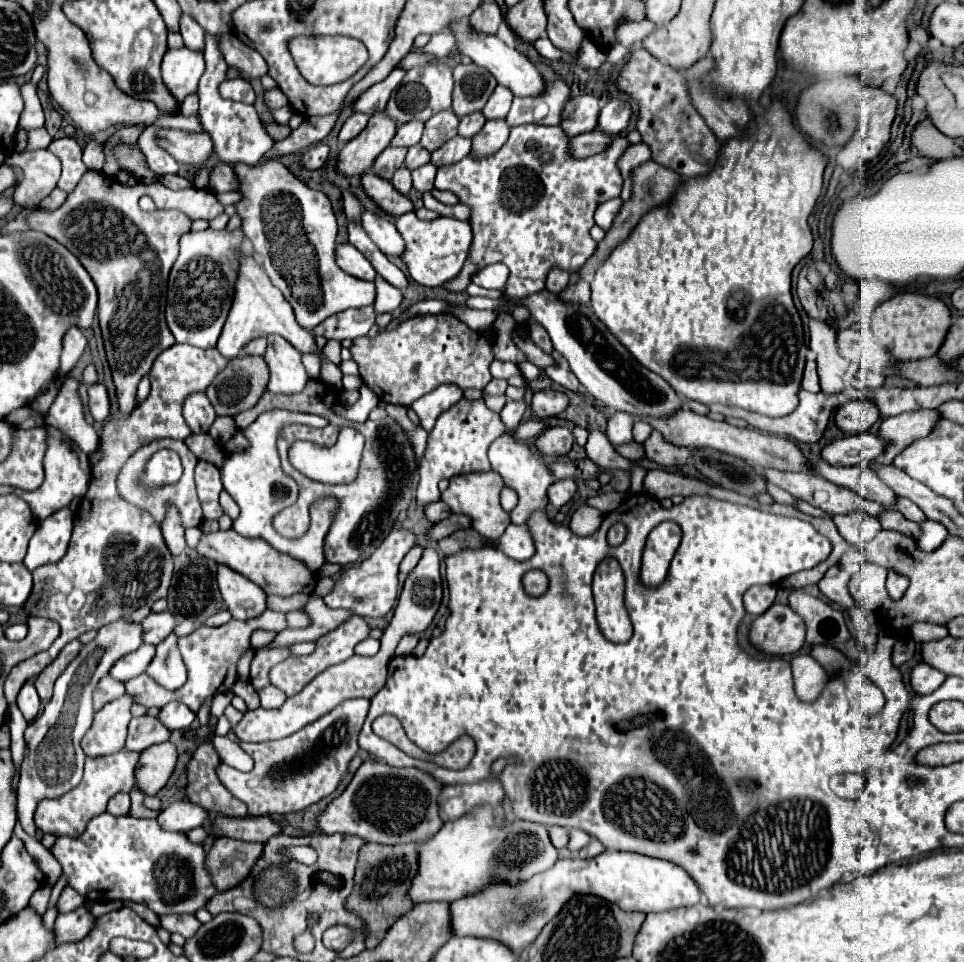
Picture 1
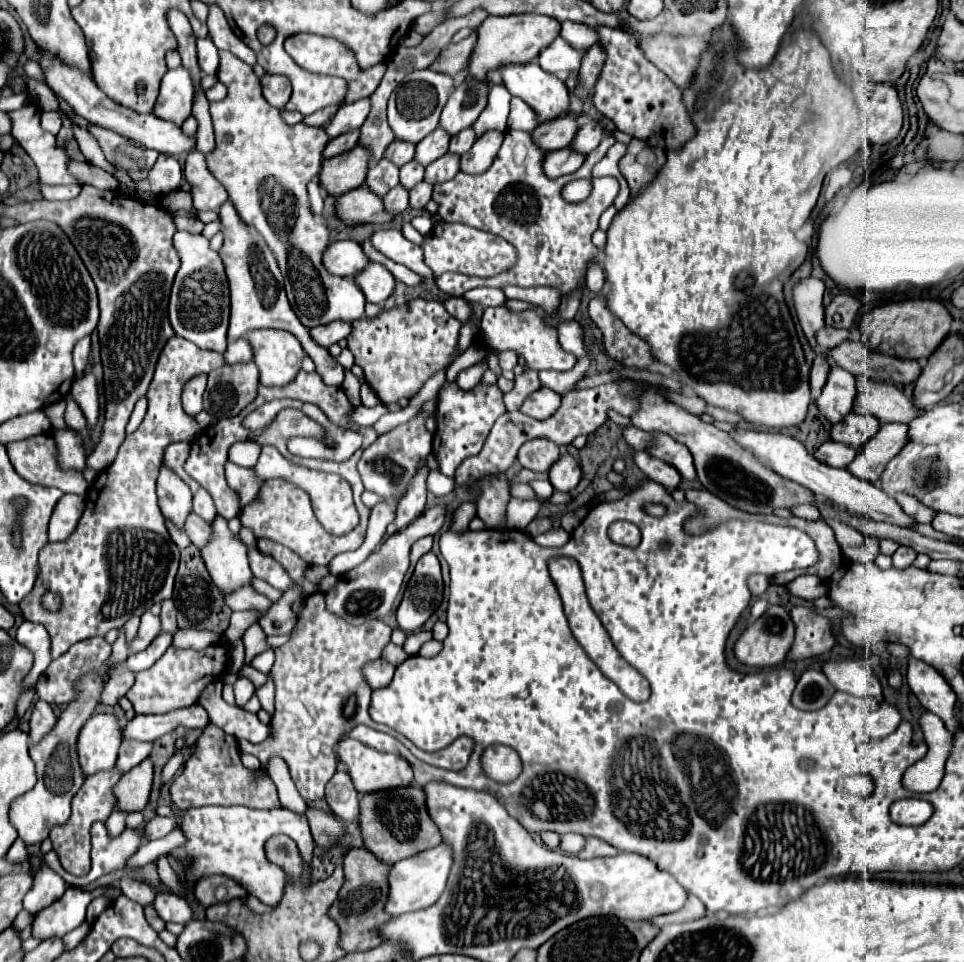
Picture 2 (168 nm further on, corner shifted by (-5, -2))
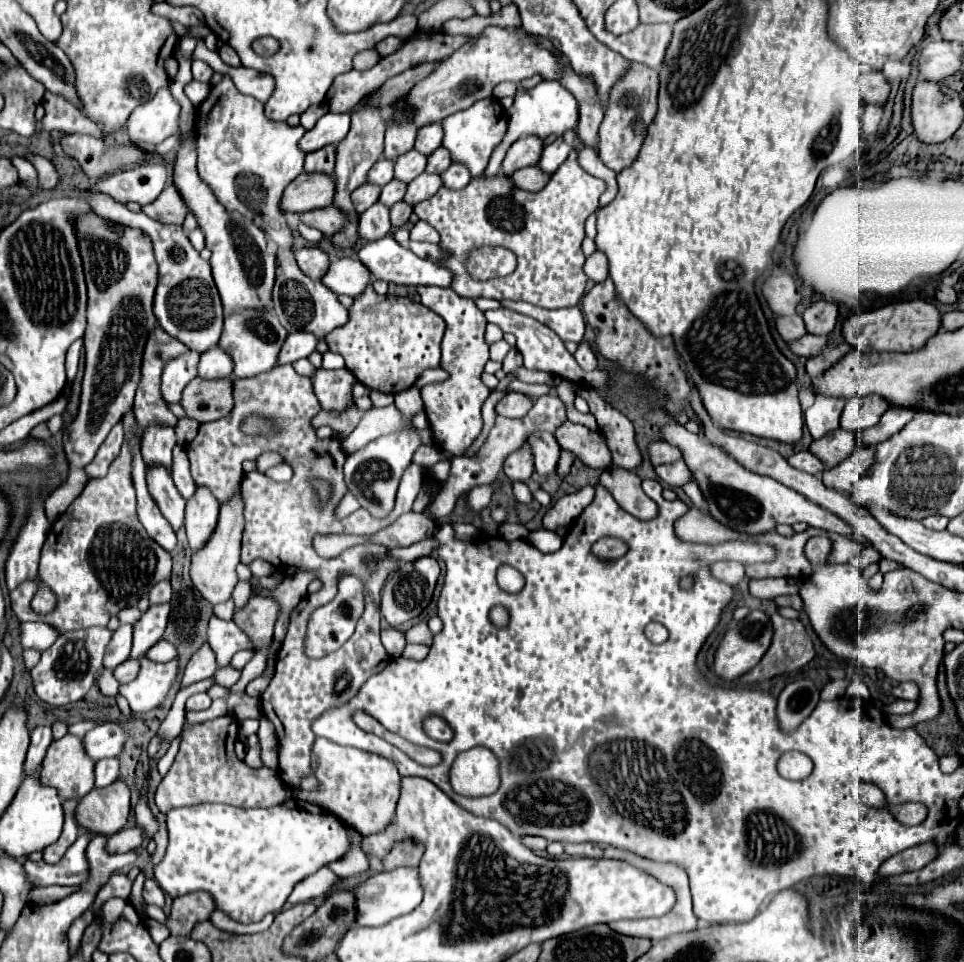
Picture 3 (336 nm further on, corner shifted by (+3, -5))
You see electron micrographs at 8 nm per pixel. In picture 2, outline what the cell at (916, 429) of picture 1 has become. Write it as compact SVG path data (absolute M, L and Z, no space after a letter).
M884 424L880 426L878 434L866 442L864 450L858 452L858 456L850 462L848 470L856 474L858 478L864 478L868 482L876 482L880 474L884 472L884 466L896 456L896 450L908 442L908 424Z

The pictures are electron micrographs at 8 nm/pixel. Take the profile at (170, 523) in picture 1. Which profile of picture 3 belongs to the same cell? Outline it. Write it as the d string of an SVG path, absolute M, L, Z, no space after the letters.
M150 427L142 437L142 459L148 469L172 469L172 449L178 445L176 433L170 427Z

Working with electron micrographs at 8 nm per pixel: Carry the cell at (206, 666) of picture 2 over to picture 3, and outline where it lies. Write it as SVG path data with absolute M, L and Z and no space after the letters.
M142 657L138 677L128 685L122 685L120 695L126 697L134 713L148 713L152 709L158 709L164 703L172 683L176 681L178 671L178 659L172 659L168 663L156 663Z

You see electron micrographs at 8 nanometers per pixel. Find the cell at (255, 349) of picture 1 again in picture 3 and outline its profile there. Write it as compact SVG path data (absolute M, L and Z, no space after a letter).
M212 347L210 351L204 351L200 355L198 363L198 375L204 379L218 379L218 377L230 377L232 375L232 357L224 353L220 347Z

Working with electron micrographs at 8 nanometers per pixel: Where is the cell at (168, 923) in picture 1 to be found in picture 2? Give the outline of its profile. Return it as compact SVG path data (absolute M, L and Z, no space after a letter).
M158 892L154 900L154 908L158 910L164 922L188 924L192 920L192 908L188 906L188 902L172 892Z

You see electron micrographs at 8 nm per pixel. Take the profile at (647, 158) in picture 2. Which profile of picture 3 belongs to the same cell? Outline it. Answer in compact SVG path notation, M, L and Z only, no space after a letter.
M632 63L632 69L616 83L616 89L610 93L610 105L600 123L600 159L614 173L620 173L632 165L642 149L642 143L648 135L648 125L656 117L656 99L658 99L658 73L646 65Z

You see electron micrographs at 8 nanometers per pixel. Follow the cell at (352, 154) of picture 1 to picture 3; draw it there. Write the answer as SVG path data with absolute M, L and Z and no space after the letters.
M302 173L284 191L282 211L304 213L318 207L328 207L336 195L336 181L326 173Z

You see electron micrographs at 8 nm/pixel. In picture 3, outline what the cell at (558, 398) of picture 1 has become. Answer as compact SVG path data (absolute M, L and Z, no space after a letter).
M510 391L496 405L496 413L504 415L504 417L510 417L510 419L520 419L520 417L524 417L530 411L532 405L534 405L534 401L528 399L526 395Z

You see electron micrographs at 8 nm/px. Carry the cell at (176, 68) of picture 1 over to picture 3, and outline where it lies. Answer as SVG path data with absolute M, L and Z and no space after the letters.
M162 87L154 99L136 107L128 117L128 137L132 141L162 143L166 137L178 133L180 105L174 101L168 87Z

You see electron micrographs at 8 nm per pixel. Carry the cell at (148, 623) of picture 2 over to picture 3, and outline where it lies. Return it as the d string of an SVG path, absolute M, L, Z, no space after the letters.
M122 625L118 631L112 635L112 641L106 649L104 655L104 667L106 669L116 669L120 663L124 663L130 657L132 649L132 625Z

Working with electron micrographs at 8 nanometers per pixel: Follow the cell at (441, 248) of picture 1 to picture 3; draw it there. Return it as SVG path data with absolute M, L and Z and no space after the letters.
M476 247L468 253L466 269L474 279L494 279L510 275L516 269L516 255L504 247Z

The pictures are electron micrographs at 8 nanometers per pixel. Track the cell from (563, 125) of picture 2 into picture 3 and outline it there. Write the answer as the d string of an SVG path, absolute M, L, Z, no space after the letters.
M522 137L520 141L516 141L508 149L508 153L502 161L502 171L506 175L512 175L514 171L518 171L522 167L538 165L542 151L544 151L544 139L540 139L540 137Z

